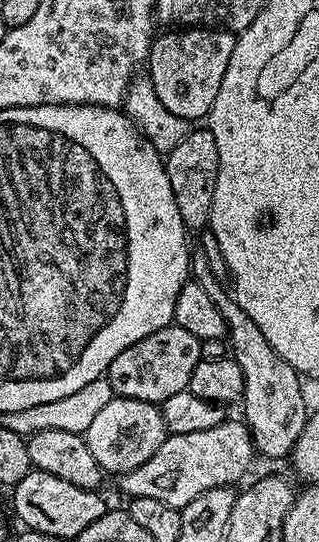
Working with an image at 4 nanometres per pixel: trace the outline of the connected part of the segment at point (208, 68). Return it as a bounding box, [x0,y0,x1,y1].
[149,27,236,121]

